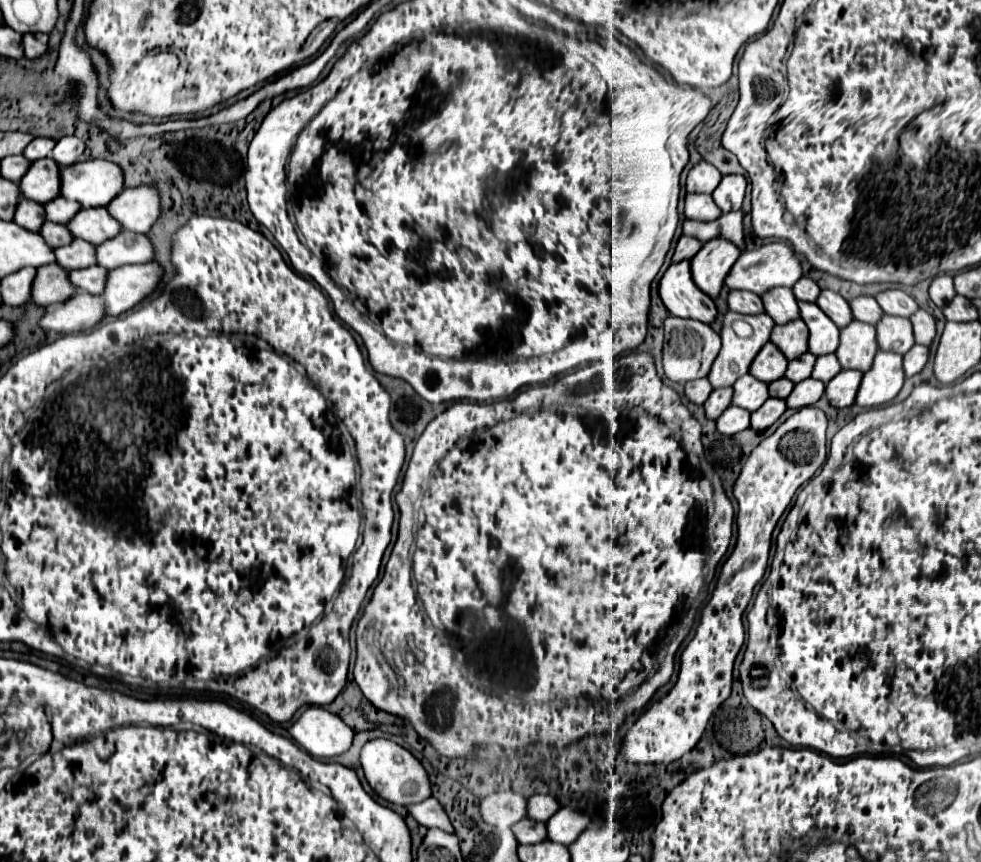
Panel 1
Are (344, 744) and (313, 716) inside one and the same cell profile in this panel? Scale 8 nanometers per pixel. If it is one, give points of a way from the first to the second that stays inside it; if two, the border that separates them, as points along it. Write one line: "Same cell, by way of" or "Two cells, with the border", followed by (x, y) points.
Same cell, by way of (330, 726)

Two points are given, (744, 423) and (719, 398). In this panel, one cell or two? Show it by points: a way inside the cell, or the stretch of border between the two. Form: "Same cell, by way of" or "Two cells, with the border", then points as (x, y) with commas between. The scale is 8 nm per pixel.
Two cells, with the border (715, 420), (718, 419), (718, 417), (720, 417), (720, 415), (722, 415), (722, 413), (732, 403)

